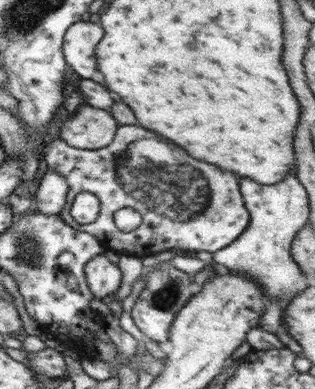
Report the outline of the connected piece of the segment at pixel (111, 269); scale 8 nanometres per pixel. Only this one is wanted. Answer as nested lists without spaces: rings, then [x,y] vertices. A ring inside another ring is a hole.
[[[106,255],[91,258],[85,264],[85,279],[97,299],[116,293],[122,278],[121,270]]]

